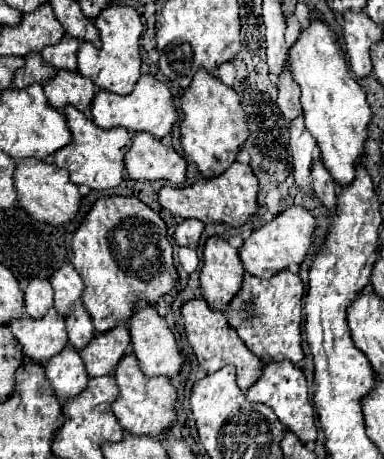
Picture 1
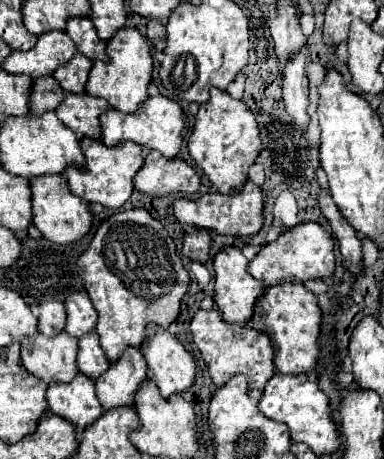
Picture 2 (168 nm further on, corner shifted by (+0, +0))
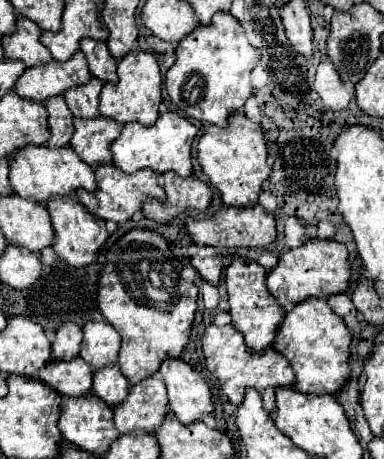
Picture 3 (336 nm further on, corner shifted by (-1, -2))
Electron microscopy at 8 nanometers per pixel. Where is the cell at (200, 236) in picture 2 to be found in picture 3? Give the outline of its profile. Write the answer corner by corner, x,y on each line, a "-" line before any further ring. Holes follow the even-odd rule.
210,246
198,248
198,254
190,260
190,264
196,268
196,272
210,284
218,286
222,276
222,262
218,262
218,250

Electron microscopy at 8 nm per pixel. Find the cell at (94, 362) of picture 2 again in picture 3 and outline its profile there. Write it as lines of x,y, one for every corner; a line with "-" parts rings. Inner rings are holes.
116,366
102,368
102,372
94,372
94,394
100,400
104,400
110,408
116,408
126,400
128,388
130,388
128,380

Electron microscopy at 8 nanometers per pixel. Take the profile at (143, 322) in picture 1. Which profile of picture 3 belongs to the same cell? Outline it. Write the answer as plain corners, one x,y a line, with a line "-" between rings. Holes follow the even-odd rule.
164,360
160,374
170,396
170,410
180,424
190,426
214,412
210,386
184,360

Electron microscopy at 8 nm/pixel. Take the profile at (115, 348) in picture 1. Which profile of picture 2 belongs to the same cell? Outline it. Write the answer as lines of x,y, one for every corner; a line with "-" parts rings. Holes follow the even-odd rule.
125,348
119,360
109,362
109,368
95,378
97,398
105,410
117,406
133,406
133,392
147,378
147,364
139,348

